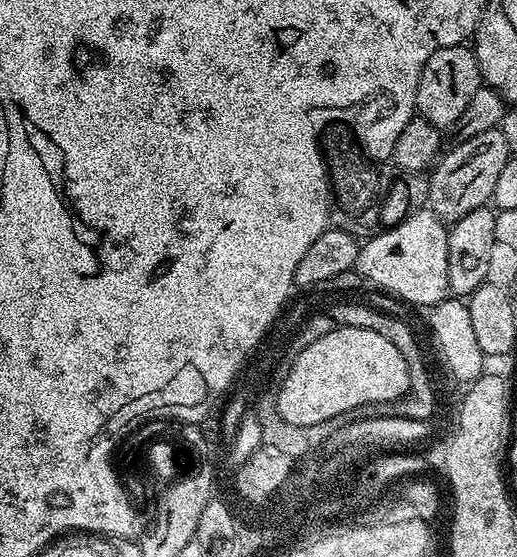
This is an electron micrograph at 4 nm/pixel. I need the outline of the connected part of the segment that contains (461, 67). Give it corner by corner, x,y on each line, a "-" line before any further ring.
464,44
446,46
434,54
426,62
422,74
418,78
416,91
416,112
426,118
441,130
459,125
466,106
470,106
470,98
482,87
480,67
476,61
476,53
471,47

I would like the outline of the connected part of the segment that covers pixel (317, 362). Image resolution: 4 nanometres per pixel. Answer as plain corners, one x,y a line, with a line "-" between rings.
337,326
295,355
299,364
293,368
292,377
284,387
280,409
296,424
317,420
328,424
335,416
344,416
367,404
388,404
409,391
406,358
402,358
394,342
374,330

